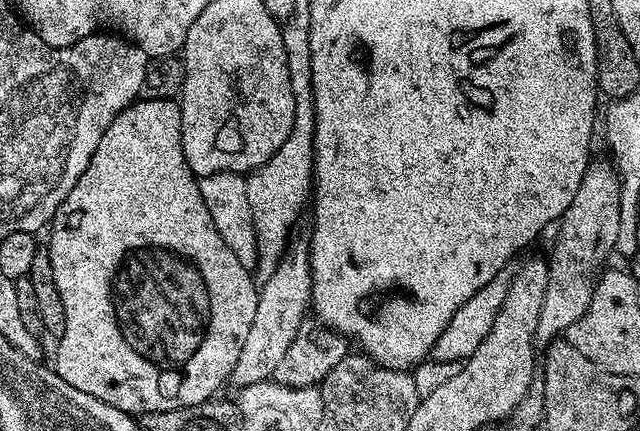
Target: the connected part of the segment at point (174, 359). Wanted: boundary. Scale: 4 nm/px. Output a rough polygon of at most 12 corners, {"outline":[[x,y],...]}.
{"outline":[[179,101],[112,121],[48,225],[52,364],[205,404],[256,318]]}

